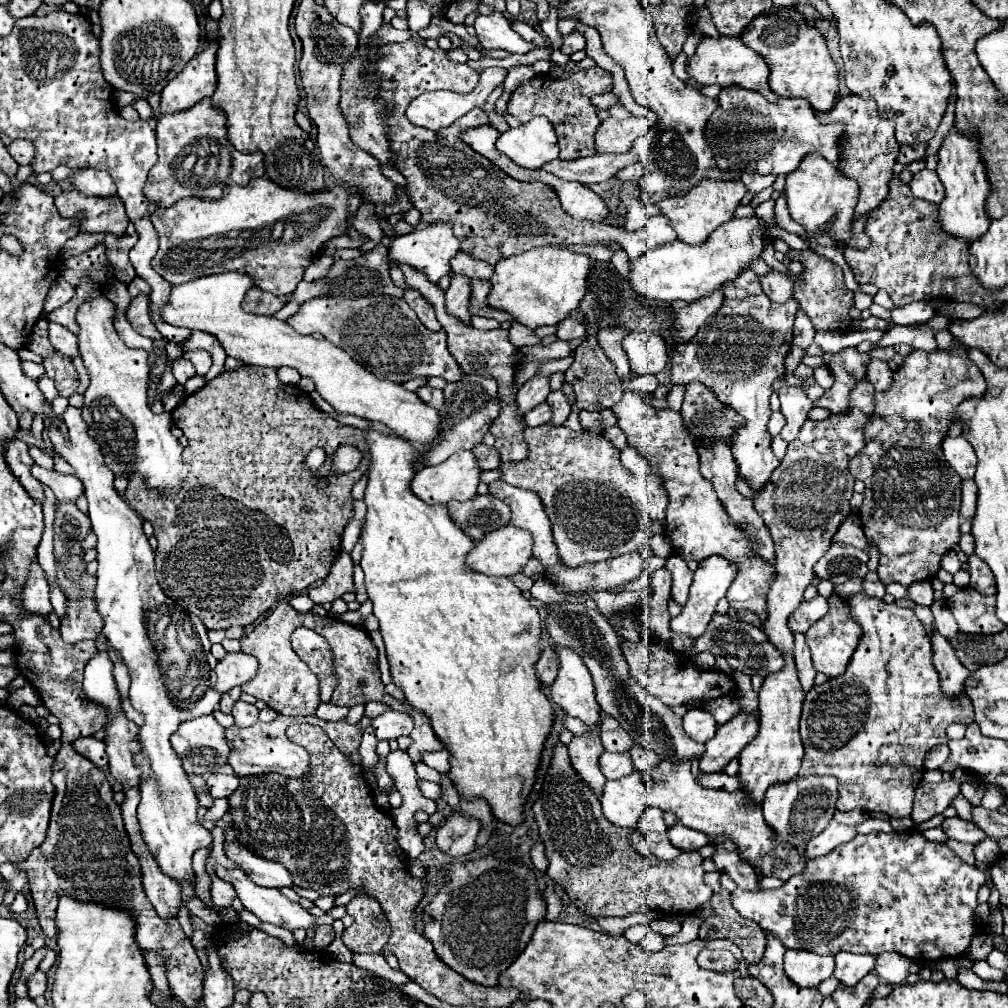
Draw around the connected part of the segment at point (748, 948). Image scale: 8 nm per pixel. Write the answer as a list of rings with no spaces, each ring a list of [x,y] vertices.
[[[718,888],[712,896],[712,906],[716,910],[714,916],[706,918],[700,926],[698,938],[708,942],[716,938],[730,938],[740,946],[748,964],[760,962],[766,948],[766,934],[753,920],[740,916],[730,904],[730,892]]]

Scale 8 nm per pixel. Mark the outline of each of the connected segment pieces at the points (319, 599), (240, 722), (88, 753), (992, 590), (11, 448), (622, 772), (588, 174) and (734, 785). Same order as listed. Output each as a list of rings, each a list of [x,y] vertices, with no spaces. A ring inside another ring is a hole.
[[[342,552],[330,574],[326,576],[326,580],[322,582],[322,586],[312,586],[308,588],[308,596],[314,604],[326,604],[336,600],[338,596],[346,594],[346,592],[354,592],[354,580],[352,580],[352,558],[348,556],[348,552]]]
[[[238,700],[234,706],[232,706],[232,716],[234,716],[234,722],[236,726],[252,726],[256,720],[258,720],[258,708],[254,704],[246,704],[242,700]]]
[[[80,738],[80,740],[74,740],[74,750],[80,756],[84,754],[98,768],[104,768],[108,764],[108,756],[106,756],[104,742],[102,740],[96,740],[96,738]]]
[[[976,556],[968,558],[968,574],[970,574],[970,586],[978,590],[984,596],[994,596],[996,594],[996,584],[992,570]]]
[[[14,438],[10,444],[8,444],[8,450],[6,450],[6,460],[8,460],[8,466],[12,470],[12,474],[18,478],[18,482],[26,488],[26,492],[32,496],[32,500],[38,500],[40,504],[44,504],[46,500],[46,494],[42,490],[42,484],[30,474],[30,468],[34,464],[34,460],[30,458],[28,454],[28,444]]]
[[[604,752],[600,756],[600,770],[604,772],[604,776],[608,780],[618,780],[622,776],[628,776],[632,770],[634,770],[634,762],[630,758],[630,752],[622,752],[622,754],[616,754],[616,752]]]
[[[628,150],[624,154],[594,154],[594,156],[580,158],[580,160],[556,158],[548,164],[544,164],[542,168],[562,180],[594,184],[594,182],[604,182],[604,180],[616,176],[618,170],[622,170],[630,164],[636,164],[636,162],[638,162],[638,156],[632,150]]]
[[[708,774],[708,776],[702,776],[700,782],[708,788],[720,788],[720,790],[740,790],[740,780],[732,778],[732,776],[726,776],[726,774]]]

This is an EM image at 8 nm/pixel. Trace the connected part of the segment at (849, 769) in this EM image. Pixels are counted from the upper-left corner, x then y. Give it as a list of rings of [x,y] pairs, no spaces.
[[[864,592],[844,598],[852,618],[862,628],[862,638],[850,664],[842,676],[828,678],[824,684],[806,692],[800,736],[806,748],[798,776],[832,774],[838,778],[838,804],[840,812],[860,808],[864,812],[886,812],[890,818],[904,818],[912,812],[914,790],[924,776],[924,756],[938,744],[948,744],[946,728],[950,724],[970,724],[974,720],[972,702],[964,692],[956,700],[944,698],[940,692],[940,674],[932,664],[932,646],[924,624],[910,608],[886,604],[880,598],[868,598]]]

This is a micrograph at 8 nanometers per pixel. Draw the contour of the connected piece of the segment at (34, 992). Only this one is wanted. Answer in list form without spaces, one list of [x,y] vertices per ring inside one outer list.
[[[36,970],[28,980],[26,980],[26,986],[28,986],[28,996],[30,998],[36,998],[36,996],[42,996],[46,992],[46,974],[42,970]]]

